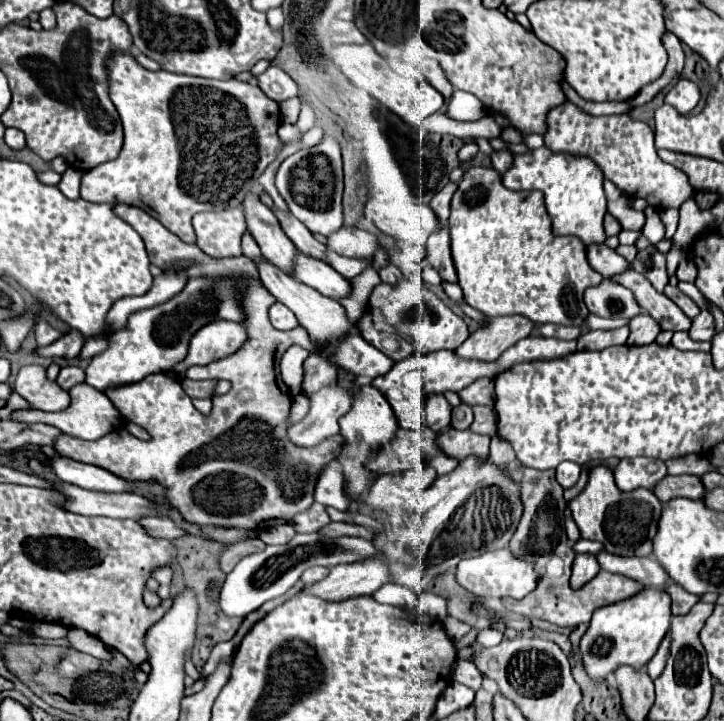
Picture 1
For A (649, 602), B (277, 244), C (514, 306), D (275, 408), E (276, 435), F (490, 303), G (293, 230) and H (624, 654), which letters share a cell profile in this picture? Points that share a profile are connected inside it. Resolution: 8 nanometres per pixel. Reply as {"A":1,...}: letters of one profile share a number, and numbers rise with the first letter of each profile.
{"A":1,"B":2,"C":3,"D":4,"E":4,"F":3,"G":5,"H":1}

